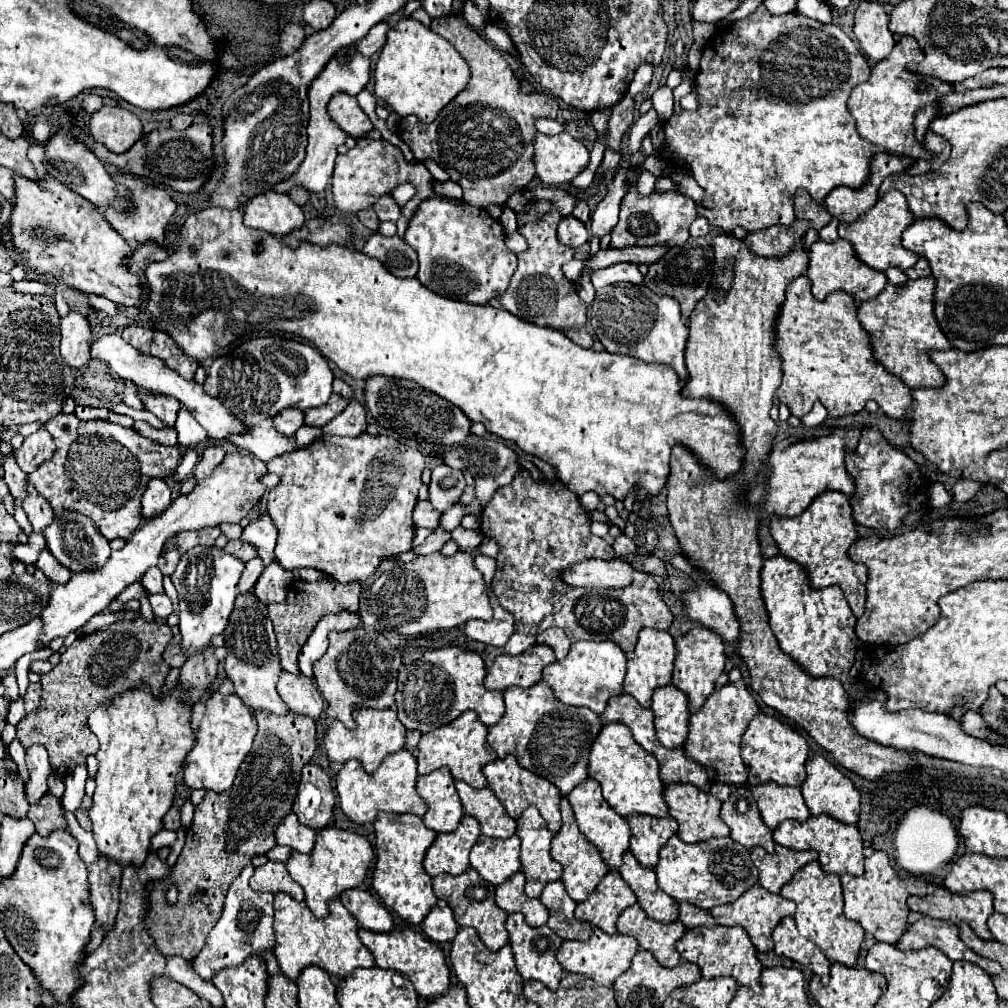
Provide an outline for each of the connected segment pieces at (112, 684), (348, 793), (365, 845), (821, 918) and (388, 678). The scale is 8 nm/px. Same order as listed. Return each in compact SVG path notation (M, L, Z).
M137 618L133 622L115 622L107 628L101 628L89 636L79 636L63 654L61 662L53 666L49 674L41 676L41 704L35 714L27 714L16 726L16 737L20 740L25 749L33 744L43 744L49 752L49 762L55 774L67 776L71 774L77 766L83 766L87 756L97 754L97 736L89 730L87 716L93 708L99 704L105 704L107 700L113 700L117 694L121 694L127 688L133 688L141 682L149 684L153 694L157 696L165 684L165 678L169 674L169 666L163 662L163 650L173 638L171 628L167 624L157 624L157 622L145 622L143 618Z
M403 748L385 758L383 764L371 774L367 774L357 760L347 760L335 776L335 792L343 814L357 824L365 824L373 822L377 812L423 816L427 812L427 804L419 798L415 782L417 782L417 760L409 750Z
M325 826L317 830L317 842L315 848L309 854L301 854L297 850L291 850L289 860L285 862L287 872L295 882L299 882L305 890L305 904L317 918L325 918L327 914L327 902L331 898L337 898L343 890L355 888L363 882L369 866L373 862L373 848L367 838L363 838L357 832L341 830L335 826Z
M809 862L801 870L797 870L797 874L791 878L787 886L781 888L779 894L797 904L797 912L793 916L797 930L803 938L819 946L821 952L829 958L829 962L839 962L849 968L855 964L865 932L861 924L843 916L843 892L837 874L825 874L821 872L819 862Z
M363 626L347 632L331 632L329 648L321 660L313 664L315 684L329 708L335 712L335 718L341 720L347 728L353 726L351 712L357 708L375 708L385 710L395 702L397 674L401 666L401 652L391 646L391 642L375 630L365 630Z

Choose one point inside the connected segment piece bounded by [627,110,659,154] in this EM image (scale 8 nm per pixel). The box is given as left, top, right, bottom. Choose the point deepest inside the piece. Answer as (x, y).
(644, 125)

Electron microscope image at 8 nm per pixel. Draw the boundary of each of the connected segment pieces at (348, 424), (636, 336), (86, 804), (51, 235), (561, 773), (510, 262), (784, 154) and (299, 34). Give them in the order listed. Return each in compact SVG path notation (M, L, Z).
M351 400L349 406L341 412L341 416L333 418L333 422L329 422L323 428L323 434L335 434L335 436L359 436L363 434L367 428L367 418L365 418L365 408Z
M619 282L595 292L595 300L589 312L589 322L595 330L595 336L609 354L633 356L645 364L649 362L667 364L679 374L681 380L689 378L683 358L689 328L683 322L679 306L673 298L657 296L645 284Z
M85 796L83 798L83 802L81 802L81 806L75 810L75 818L77 818L77 822L79 822L79 826L83 828L83 830L91 830L91 820L89 820L89 808L91 808L91 798L89 796Z
M19 176L15 180L11 236L15 258L19 260L21 254L21 260L27 260L27 266L37 274L53 272L59 282L87 294L103 296L117 306L141 304L141 278L127 266L133 248L105 222L97 206L61 186L55 178L47 176L43 182L33 182Z
M543 680L531 688L509 688L503 692L503 698L505 714L495 726L489 728L487 744L495 750L497 758L513 754L519 766L547 778L563 796L567 796L587 778L585 764L589 760L591 744L603 726L601 718L589 708L575 708L557 702Z
M441 198L421 202L405 232L405 242L419 256L417 280L423 286L445 298L481 306L507 290L517 268L517 256L505 246L505 238L501 222L491 218L483 208L465 202L453 204Z
M763 4L749 14L747 18L741 18L737 22L733 22L731 26L721 28L705 46L703 46L703 56L699 62L699 72L695 76L695 92L697 92L697 110L695 112L687 112L681 110L679 114L673 112L669 120L665 120L661 124L663 132L665 132L665 140L661 146L661 158L667 160L667 164L677 164L683 162L691 176L695 178L695 182L703 188L705 196L701 202L697 202L697 216L707 218L707 222L711 226L721 228L723 232L733 232L735 228L731 226L743 226L749 232L759 232L765 230L769 226L775 224L783 224L789 226L793 222L793 194L797 188L805 188L813 198L817 198L817 202L821 202L833 188L837 186L849 186L849 188L859 188L865 182L865 176L869 176L869 160L871 156L875 156L877 152L883 152L881 146L873 146L871 142L865 142L855 128L853 116L847 110L847 98L849 92L853 90L853 86L865 82L871 74L869 62L863 54L859 54L857 44L835 24L819 24L813 18L807 18L803 14L785 14L785 16L773 16Z
M287 24L285 30L281 32L281 42L279 42L283 56L293 54L303 44L303 40L305 40L305 30L299 24Z

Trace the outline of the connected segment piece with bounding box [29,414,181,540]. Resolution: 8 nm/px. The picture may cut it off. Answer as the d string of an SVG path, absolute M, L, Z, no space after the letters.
M57 414L45 424L45 428L51 432L57 450L49 462L43 462L33 474L29 474L29 480L47 498L53 510L73 508L89 516L107 540L129 538L137 530L137 526L141 524L141 496L145 492L147 482L151 478L171 476L181 458L177 446L161 446L157 442L143 438L133 428L123 428L109 420L83 422L77 420L75 414Z

